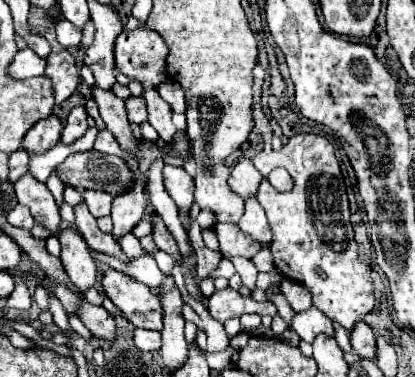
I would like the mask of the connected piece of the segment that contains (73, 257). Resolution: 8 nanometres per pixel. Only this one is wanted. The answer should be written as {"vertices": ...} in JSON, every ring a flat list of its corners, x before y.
{"vertices":[[63,229,59,233,61,243,61,261,71,277,71,281,85,291,87,287,93,287,97,281,97,267,91,257,89,245,85,245,85,239,75,229]]}

